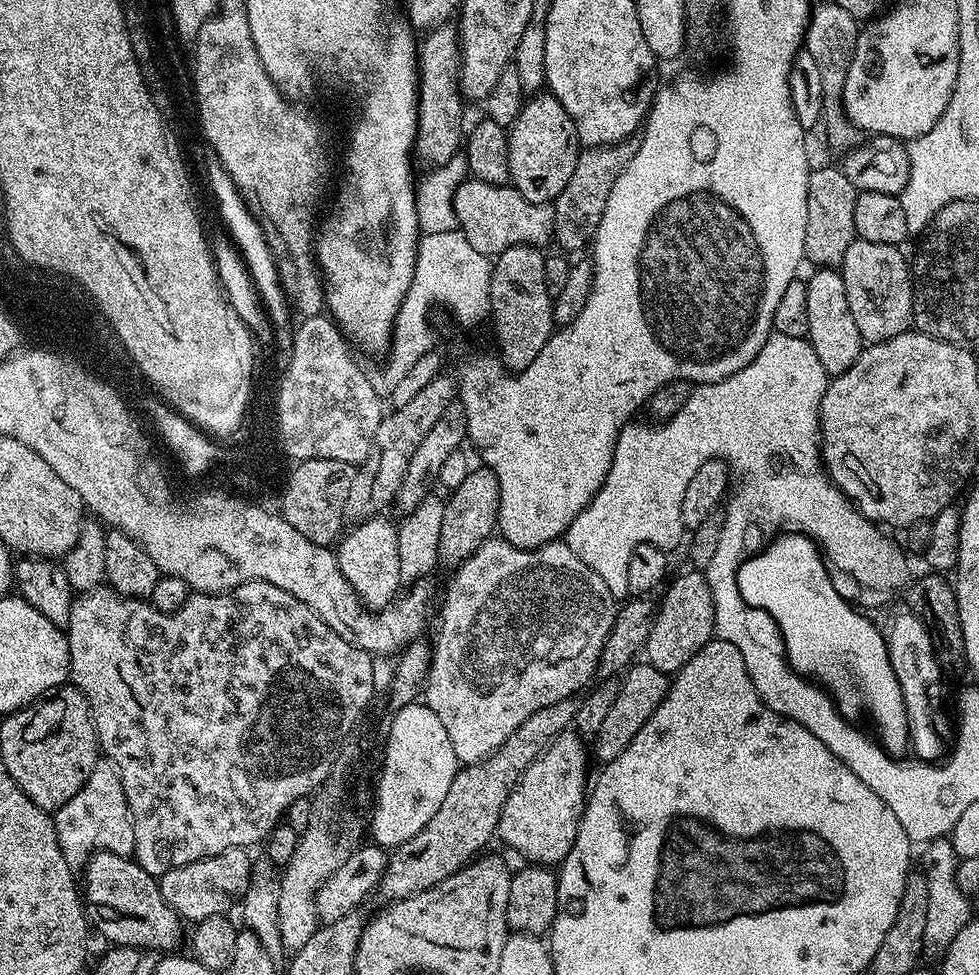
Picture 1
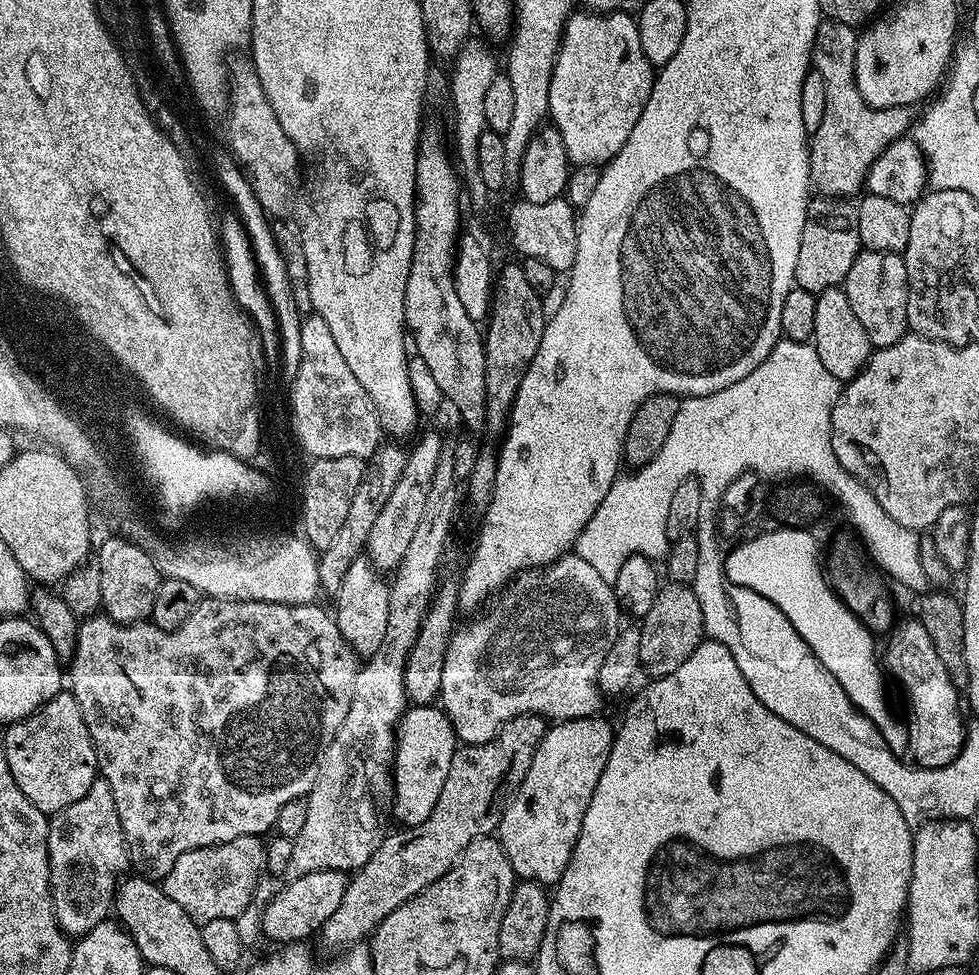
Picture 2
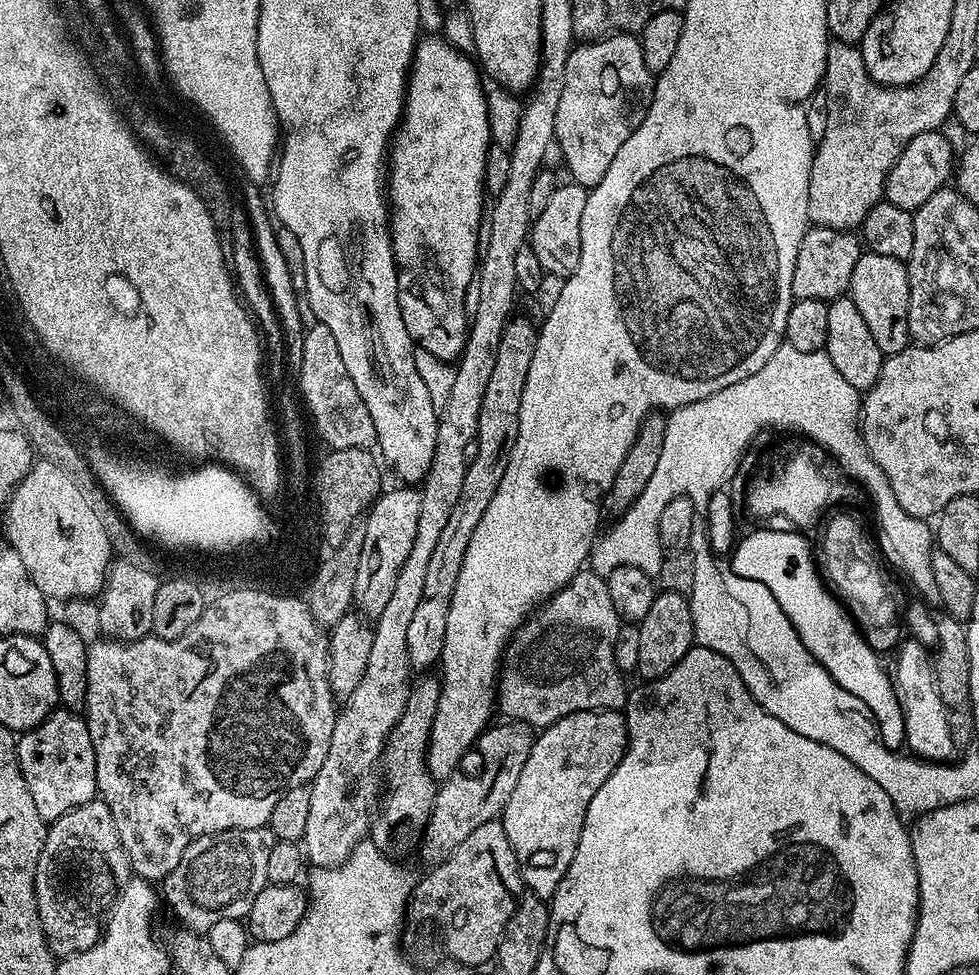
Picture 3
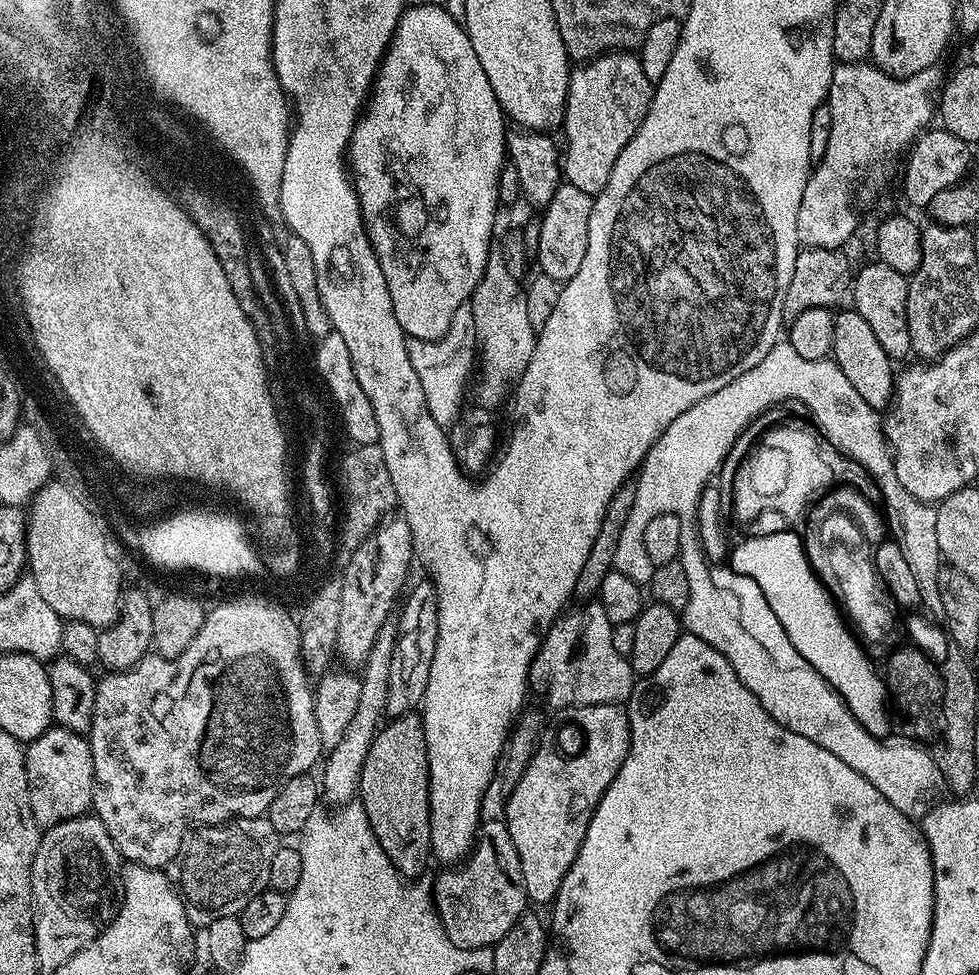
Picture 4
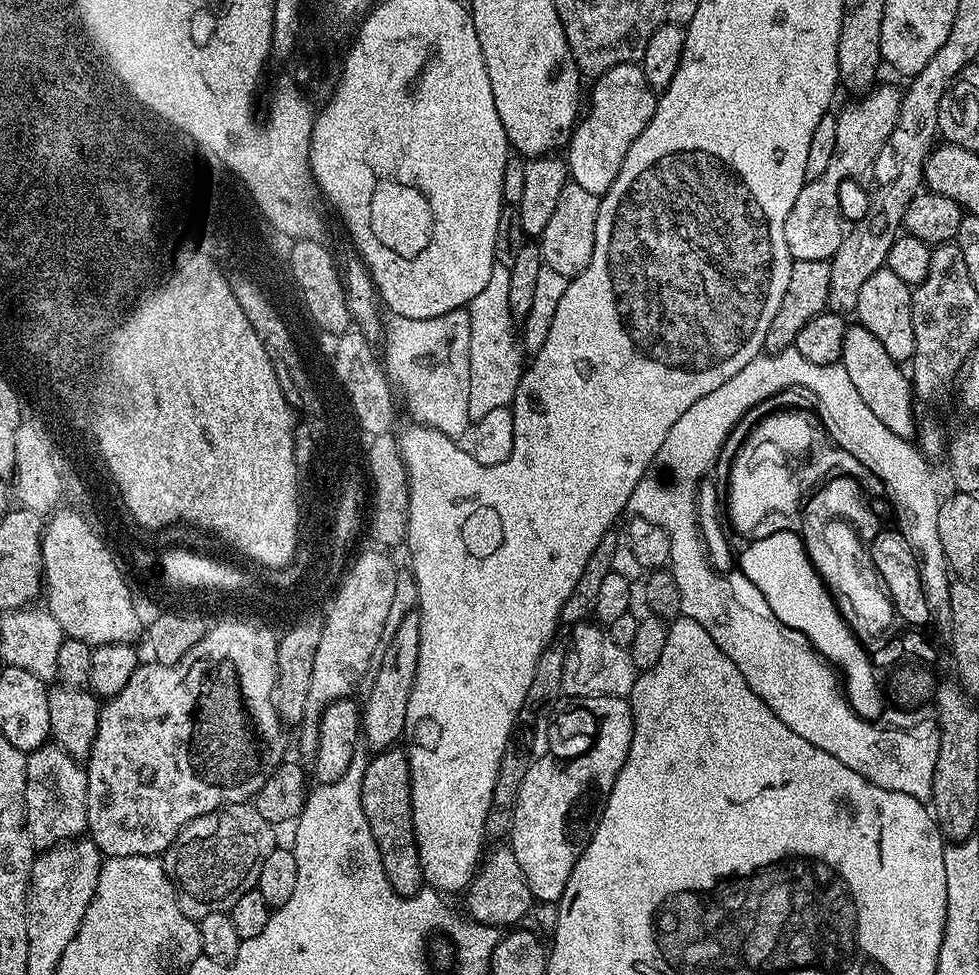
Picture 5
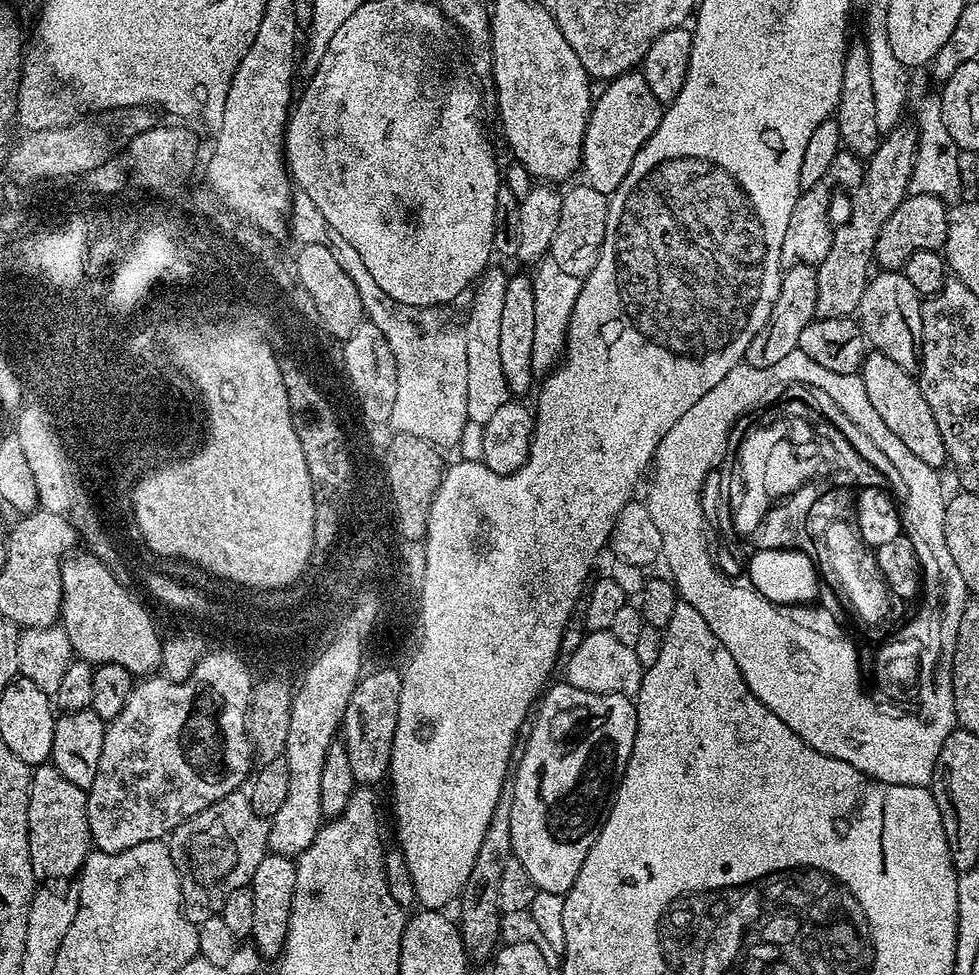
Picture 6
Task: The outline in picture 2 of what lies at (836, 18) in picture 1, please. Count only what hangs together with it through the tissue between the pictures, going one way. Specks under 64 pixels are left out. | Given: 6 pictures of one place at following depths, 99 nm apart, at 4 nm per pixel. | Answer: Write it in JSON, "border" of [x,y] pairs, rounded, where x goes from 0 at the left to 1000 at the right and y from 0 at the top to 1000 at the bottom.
{"border":[[[843,19],[836,27],[829,48],[828,69],[840,76],[844,84],[844,114],[836,133],[827,139],[827,185],[835,198],[855,203],[873,202],[884,192],[887,175],[897,158],[924,138],[934,127],[931,110],[891,111],[883,104],[874,87],[875,40],[874,29]]]}

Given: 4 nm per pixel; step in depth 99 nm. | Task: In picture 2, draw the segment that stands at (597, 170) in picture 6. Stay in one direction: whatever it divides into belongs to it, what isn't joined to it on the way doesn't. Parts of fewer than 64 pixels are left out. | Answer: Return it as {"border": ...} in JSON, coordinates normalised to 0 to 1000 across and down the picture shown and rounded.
{"border":[[[589,10],[580,17],[572,54],[562,80],[562,109],[560,117],[563,126],[574,137],[574,150],[578,150],[581,169],[593,172],[616,170],[625,165],[639,150],[644,133],[656,121],[656,113],[664,101],[668,68],[656,55],[656,39],[652,39],[652,27],[640,12],[606,12]]]}

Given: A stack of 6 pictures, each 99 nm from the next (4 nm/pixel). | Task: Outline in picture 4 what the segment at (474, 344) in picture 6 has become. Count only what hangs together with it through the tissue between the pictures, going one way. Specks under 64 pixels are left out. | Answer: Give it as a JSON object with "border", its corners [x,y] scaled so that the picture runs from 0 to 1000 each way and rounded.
{"border":[[[503,263],[499,264],[492,287],[482,299],[480,314],[484,318],[488,373],[492,375],[492,391],[488,394],[486,406],[496,418],[507,417],[514,410],[521,394],[525,391],[528,393],[534,387],[547,357],[549,342],[541,332],[537,301],[532,292],[527,291],[530,290],[523,289],[514,268]]]}

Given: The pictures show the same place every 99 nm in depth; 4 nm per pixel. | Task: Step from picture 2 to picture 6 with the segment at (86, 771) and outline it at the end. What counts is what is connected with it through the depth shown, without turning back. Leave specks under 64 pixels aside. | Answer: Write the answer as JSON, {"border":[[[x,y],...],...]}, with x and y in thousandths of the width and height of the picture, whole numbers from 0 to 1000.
{"border":[[[52,782],[40,785],[33,793],[29,811],[29,863],[31,864],[31,888],[38,904],[69,905],[86,888],[86,882],[95,873],[92,843],[90,842],[90,813],[87,809],[76,806],[68,798],[63,798]]]}

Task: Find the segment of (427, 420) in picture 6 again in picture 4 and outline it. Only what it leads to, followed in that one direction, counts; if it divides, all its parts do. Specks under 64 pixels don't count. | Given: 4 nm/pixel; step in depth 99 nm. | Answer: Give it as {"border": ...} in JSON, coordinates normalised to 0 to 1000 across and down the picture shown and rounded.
{"border":[[[480,311],[468,314],[464,326],[460,330],[460,338],[456,338],[453,349],[417,349],[419,375],[423,375],[423,384],[427,384],[427,392],[431,396],[431,404],[435,404],[435,416],[450,437],[459,437],[470,427],[470,417],[474,414],[474,397],[478,394],[478,385],[482,382],[482,373],[487,372],[488,356],[484,334],[484,318]]]}

